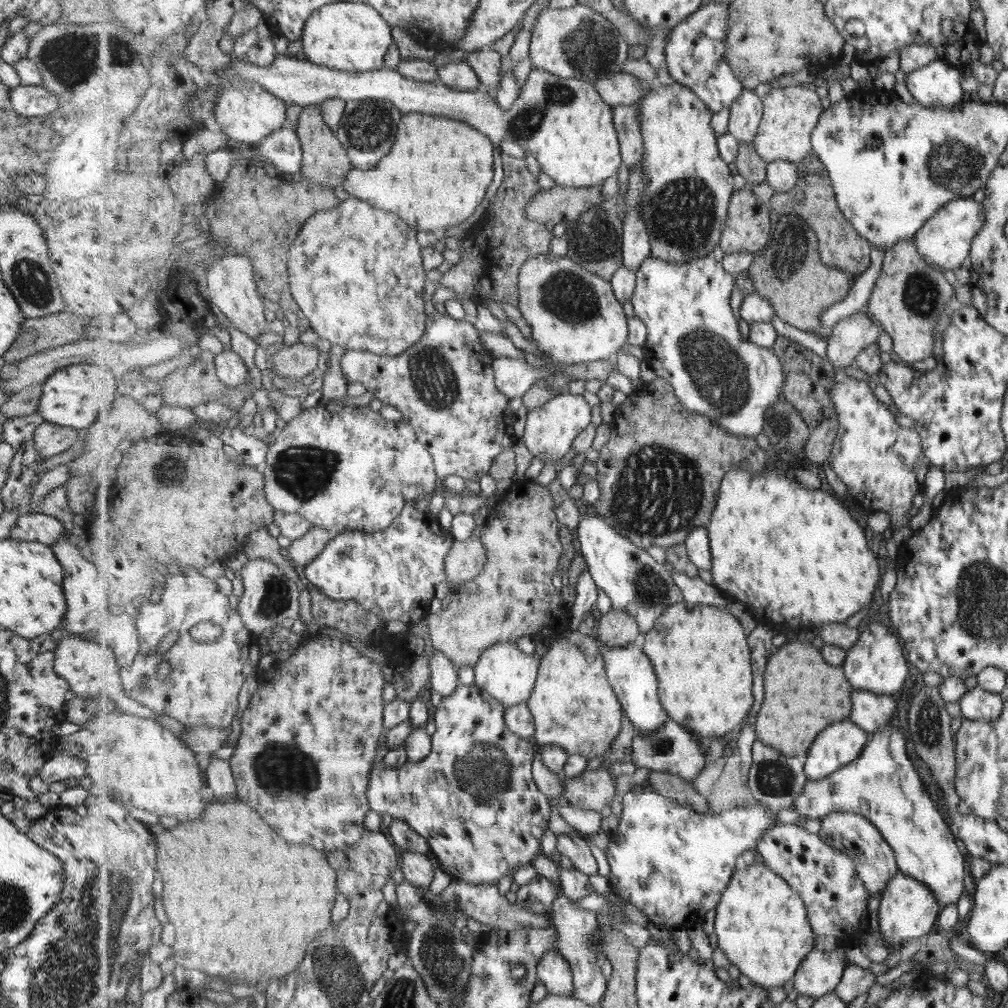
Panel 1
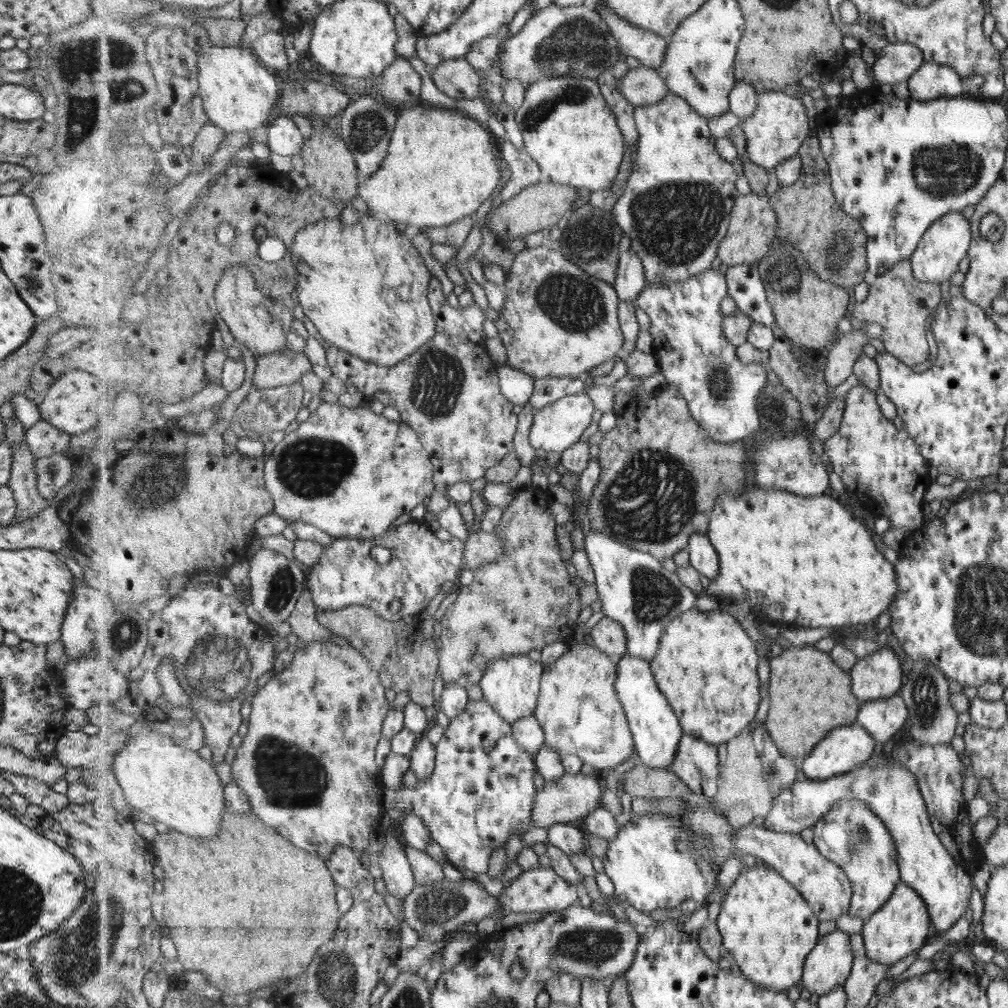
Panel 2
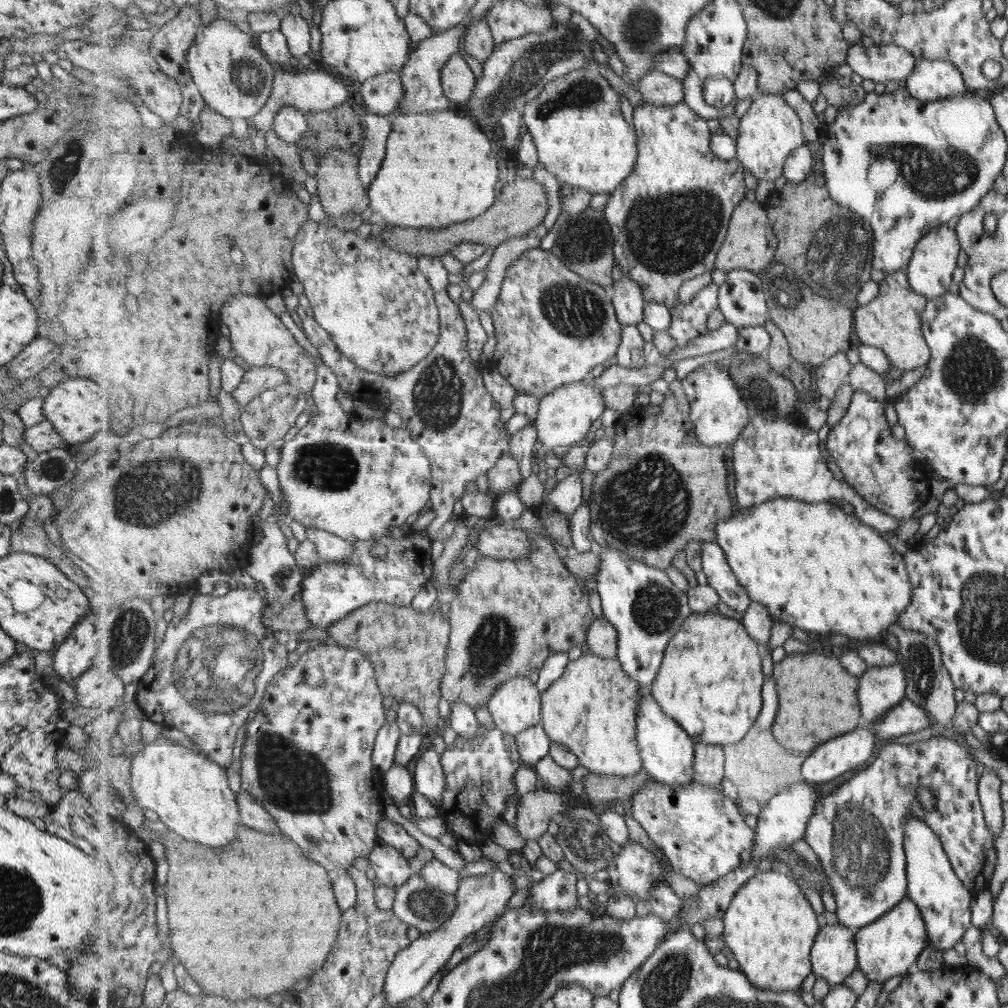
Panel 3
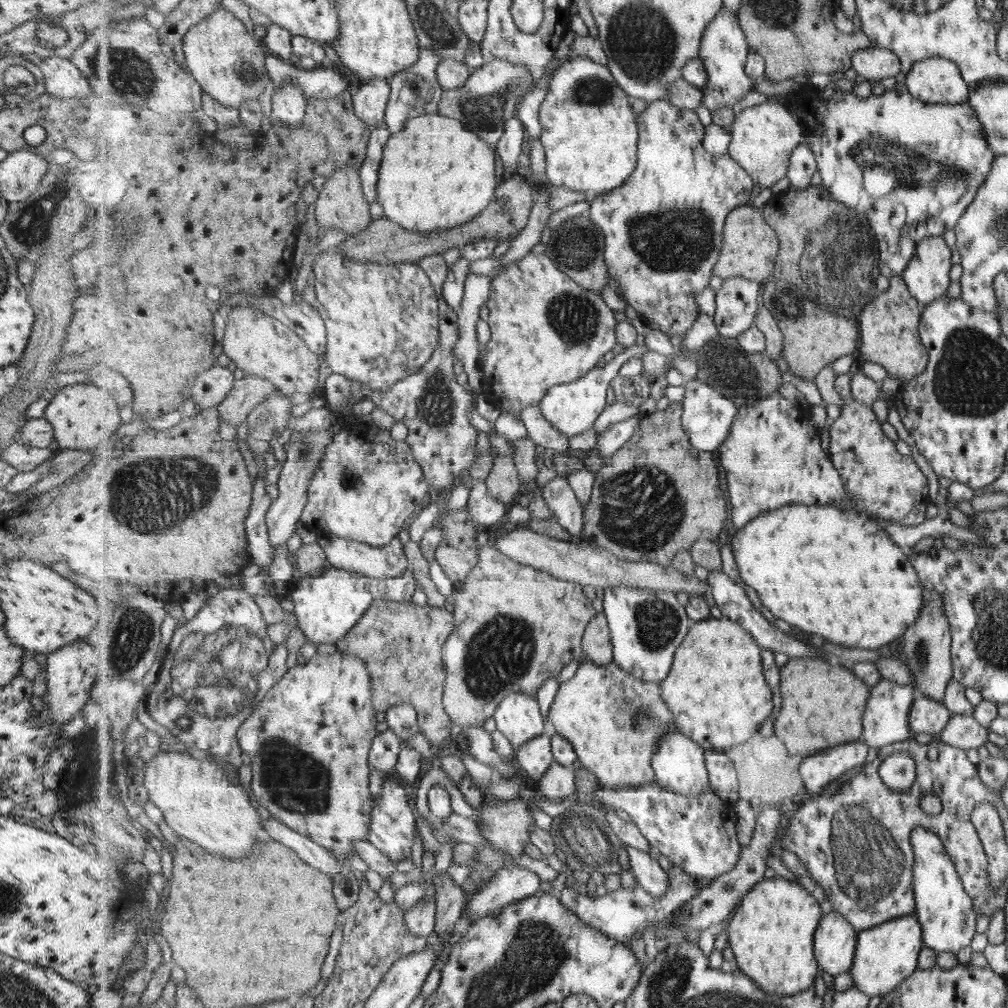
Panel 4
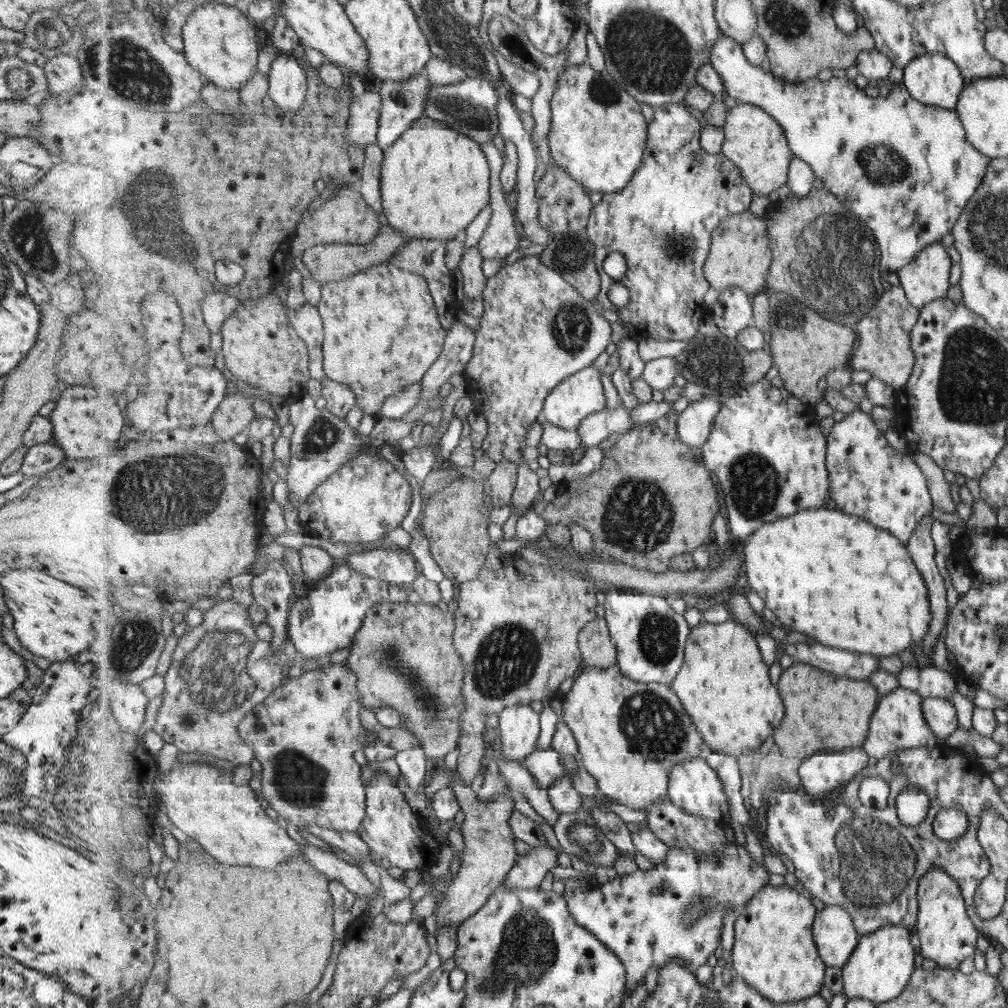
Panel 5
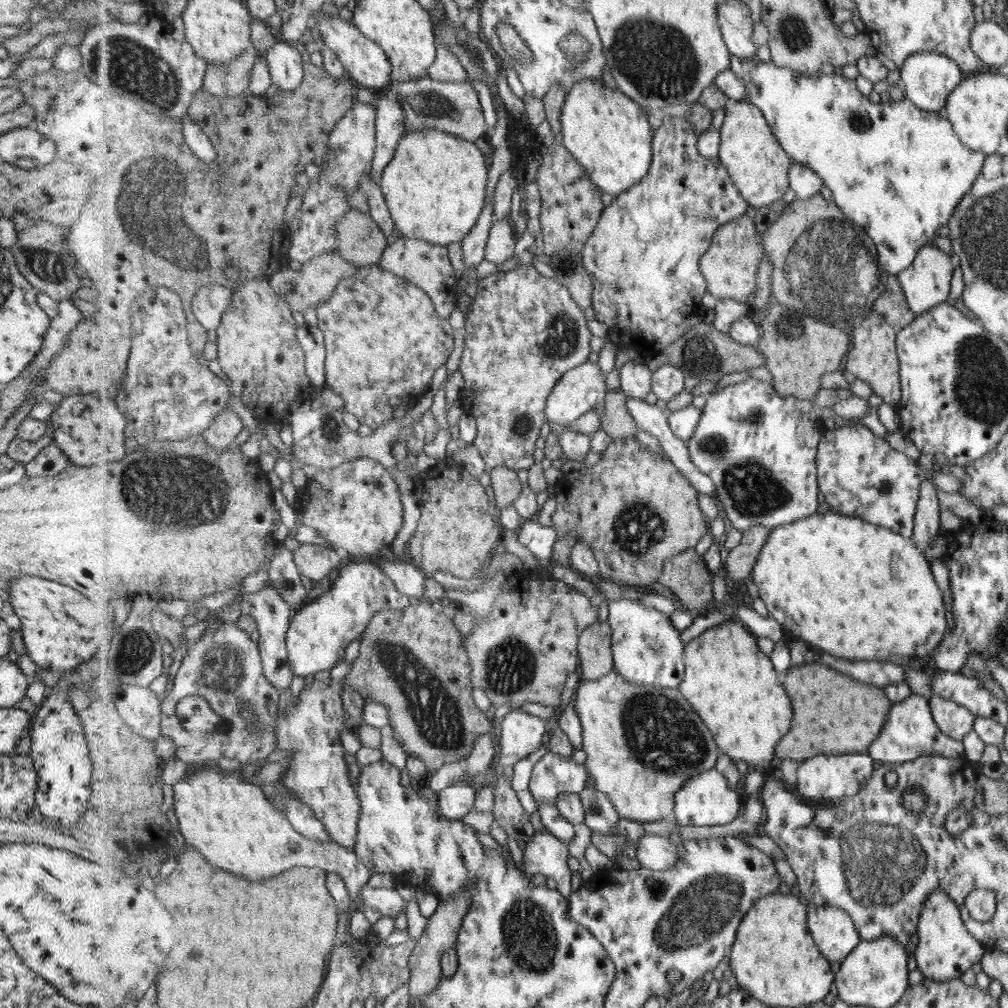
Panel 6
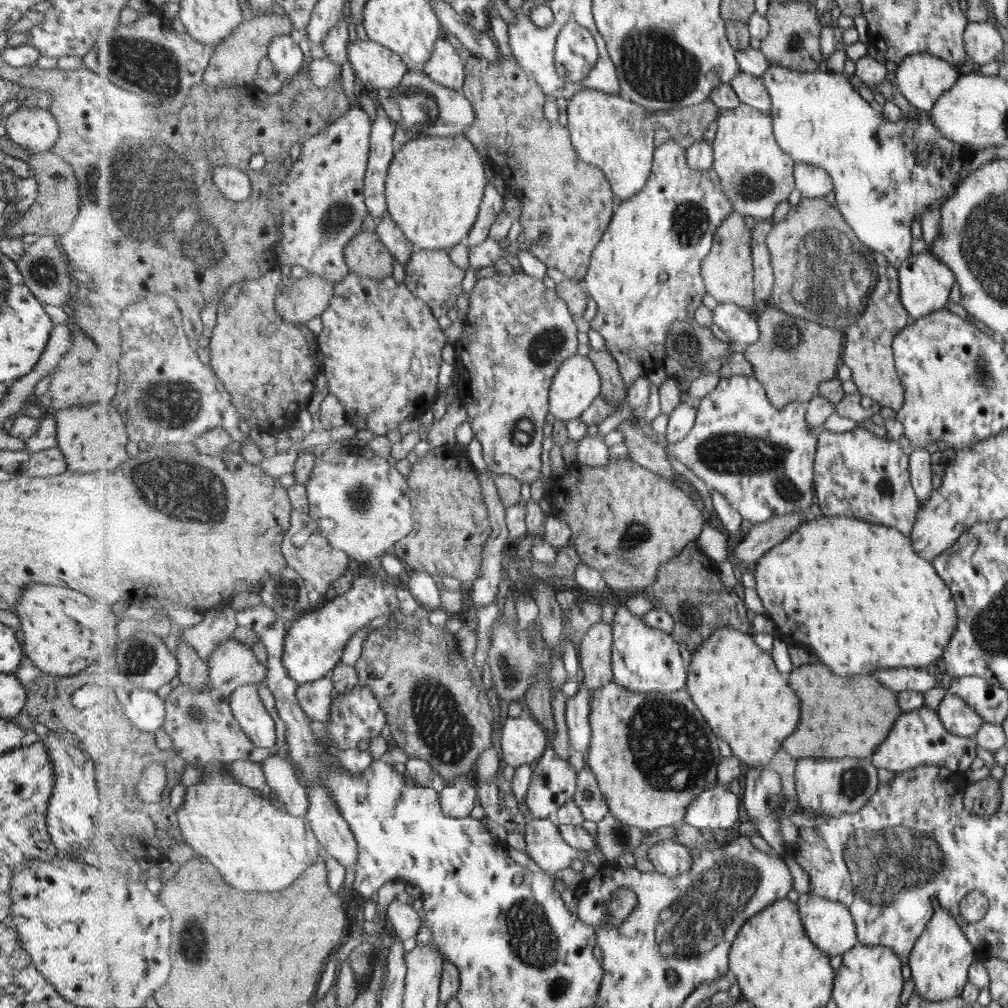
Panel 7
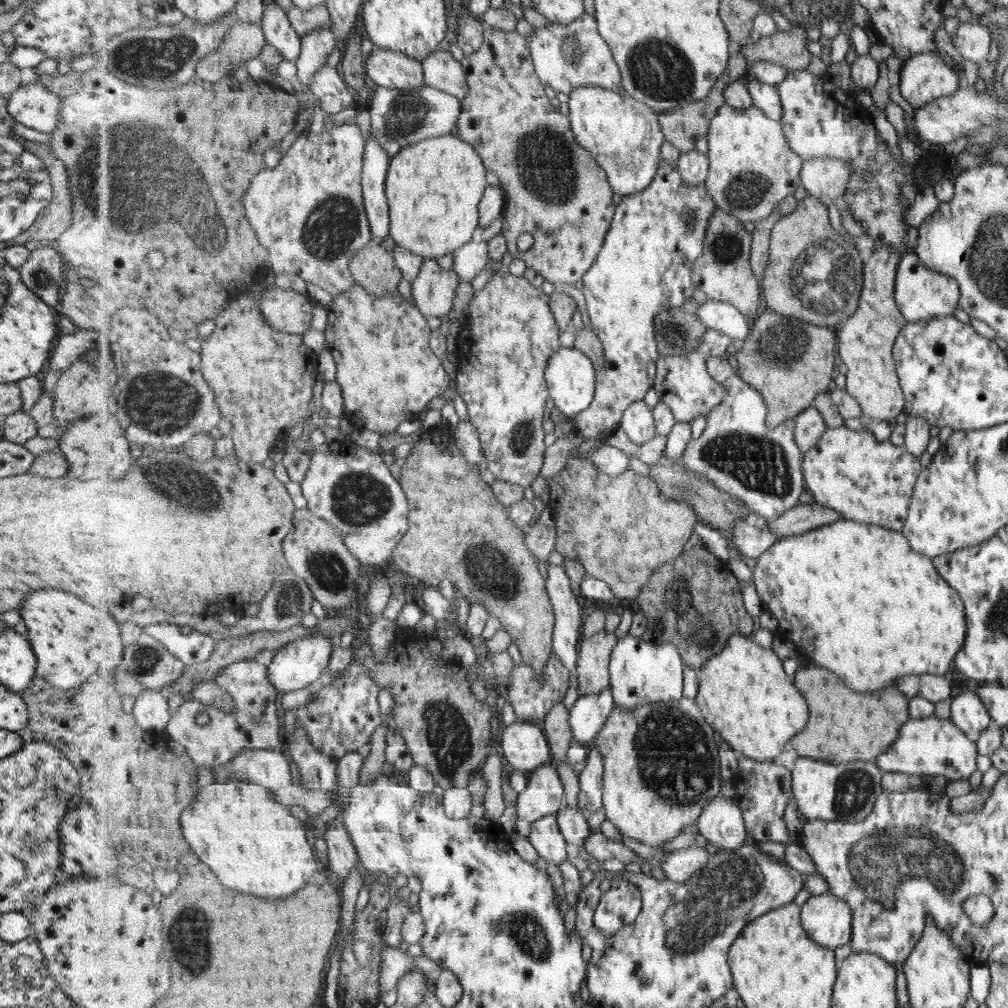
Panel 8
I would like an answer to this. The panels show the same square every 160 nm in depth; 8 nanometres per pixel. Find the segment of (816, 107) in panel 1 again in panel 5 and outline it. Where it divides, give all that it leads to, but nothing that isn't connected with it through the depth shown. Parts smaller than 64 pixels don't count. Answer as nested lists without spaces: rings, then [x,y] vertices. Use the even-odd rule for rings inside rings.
[[[738,103],[726,113],[726,120],[722,124],[726,132],[722,154],[739,165],[750,187],[754,189],[755,196],[768,197],[773,190],[779,190],[781,186],[787,185],[790,177],[790,164],[795,156],[781,123],[764,108],[751,103]]]

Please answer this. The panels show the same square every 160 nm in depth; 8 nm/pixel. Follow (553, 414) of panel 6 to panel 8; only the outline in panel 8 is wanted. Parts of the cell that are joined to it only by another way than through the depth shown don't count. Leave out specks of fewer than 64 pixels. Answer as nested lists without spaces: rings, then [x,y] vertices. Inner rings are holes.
[[[576,346],[561,348],[547,365],[546,381],[550,389],[550,398],[558,410],[569,418],[575,418],[579,413],[586,411],[594,402],[597,379],[594,362]]]

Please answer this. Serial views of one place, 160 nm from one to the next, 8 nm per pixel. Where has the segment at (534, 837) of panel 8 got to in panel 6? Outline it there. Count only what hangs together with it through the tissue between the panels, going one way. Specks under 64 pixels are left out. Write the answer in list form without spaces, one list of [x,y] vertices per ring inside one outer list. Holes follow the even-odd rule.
[[[536,832],[523,850],[522,872],[527,878],[543,874],[555,880],[556,889],[569,897],[571,892],[571,870],[569,870],[569,848],[558,837],[548,832]]]

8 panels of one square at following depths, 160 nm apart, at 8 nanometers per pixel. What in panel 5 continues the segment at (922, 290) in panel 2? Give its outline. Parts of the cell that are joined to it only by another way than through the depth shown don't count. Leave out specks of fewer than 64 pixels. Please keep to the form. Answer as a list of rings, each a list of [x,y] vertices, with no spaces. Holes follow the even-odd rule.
[[[892,286],[880,297],[871,314],[857,324],[857,348],[848,367],[866,370],[871,376],[889,384],[894,390],[902,390],[915,370],[915,352],[911,348],[911,331],[918,324],[920,309],[907,299],[902,286]]]

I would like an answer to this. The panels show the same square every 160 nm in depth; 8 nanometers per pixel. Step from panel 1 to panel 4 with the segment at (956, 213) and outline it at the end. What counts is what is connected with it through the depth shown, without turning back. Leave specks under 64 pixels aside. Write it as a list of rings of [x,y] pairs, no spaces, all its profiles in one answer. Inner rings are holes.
[[[931,235],[918,244],[918,250],[902,275],[910,294],[920,303],[929,305],[945,294],[949,284],[949,248],[943,237]]]

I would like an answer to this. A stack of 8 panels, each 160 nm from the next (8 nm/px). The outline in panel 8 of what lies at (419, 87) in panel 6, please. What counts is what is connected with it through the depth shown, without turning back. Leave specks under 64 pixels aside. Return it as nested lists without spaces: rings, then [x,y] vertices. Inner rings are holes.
[[[425,85],[419,91],[404,91],[395,87],[381,86],[373,96],[369,112],[371,136],[387,149],[392,159],[401,150],[419,141],[453,134],[461,114],[461,100],[431,85]]]

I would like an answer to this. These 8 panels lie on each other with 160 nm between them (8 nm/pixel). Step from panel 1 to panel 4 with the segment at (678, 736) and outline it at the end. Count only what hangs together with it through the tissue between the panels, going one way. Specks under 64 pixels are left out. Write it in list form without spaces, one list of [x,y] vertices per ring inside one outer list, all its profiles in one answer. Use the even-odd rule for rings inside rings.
[[[705,750],[711,787],[721,799],[731,804],[739,800],[739,778],[733,760],[725,752]]]

